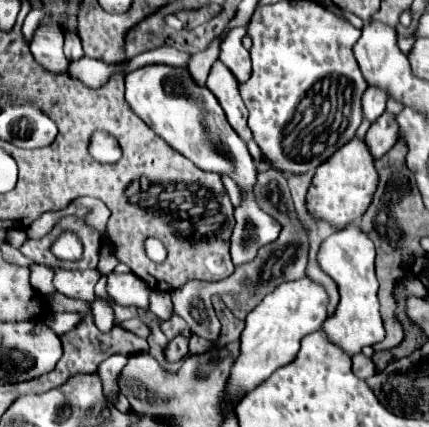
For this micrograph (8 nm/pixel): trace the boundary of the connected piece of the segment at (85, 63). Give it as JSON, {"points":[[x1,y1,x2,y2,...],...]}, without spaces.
{"points":[[86,55,70,63,70,73,90,87,98,87,98,85,106,83,108,75,114,73,114,71,116,71,116,67,106,65,98,59,92,59,92,57,86,57]]}

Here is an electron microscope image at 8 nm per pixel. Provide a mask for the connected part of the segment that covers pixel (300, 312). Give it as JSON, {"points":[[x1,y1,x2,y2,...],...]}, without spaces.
{"points":[[310,277,280,283,270,295,266,295,264,301,260,301,260,305,246,317,246,329,242,331,240,337,242,339,240,355,234,361,228,383,230,393,246,395,256,385,260,385,260,381,270,377,276,369,294,361,296,353,300,351,302,337,318,331,326,321,328,317,326,305,328,305,326,289,320,283,312,281]]}

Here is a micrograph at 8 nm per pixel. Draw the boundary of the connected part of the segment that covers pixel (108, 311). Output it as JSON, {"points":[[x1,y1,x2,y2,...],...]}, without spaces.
{"points":[[96,297,92,301,92,313,94,313,96,327,100,331,110,331,112,329,112,325,114,325,114,311,112,311,112,305,110,305,108,299]]}

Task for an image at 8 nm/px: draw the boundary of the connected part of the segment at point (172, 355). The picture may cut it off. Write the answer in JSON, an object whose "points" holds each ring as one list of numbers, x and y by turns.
{"points":[[176,337,174,341,170,341,164,349,164,357,170,361,170,363,176,363,180,361,182,357,188,355,188,341,184,337]]}

